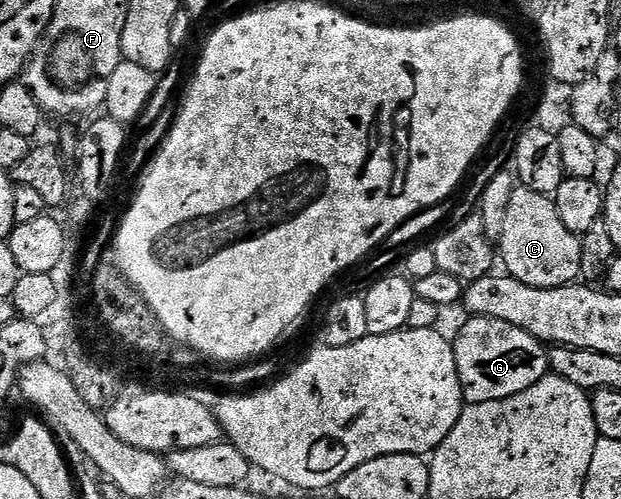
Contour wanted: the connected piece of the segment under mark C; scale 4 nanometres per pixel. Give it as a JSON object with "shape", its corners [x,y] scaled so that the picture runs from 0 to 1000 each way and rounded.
{"shape":[[[828,375],[823,407],[816,413],[816,437],[810,443],[810,469],[804,483],[804,521],[813,527],[812,543],[849,573],[870,577],[899,577],[921,569],[936,551],[936,483],[900,439],[900,421],[894,421],[889,399],[853,377]]]}

